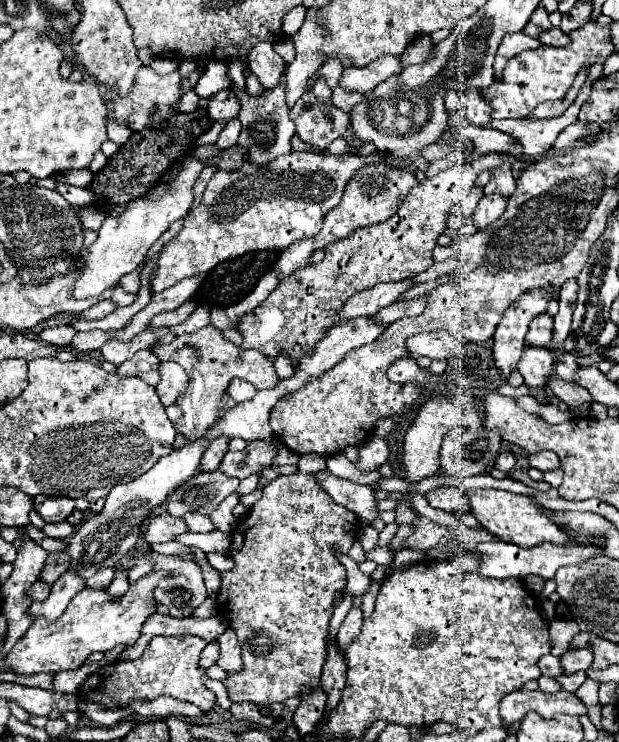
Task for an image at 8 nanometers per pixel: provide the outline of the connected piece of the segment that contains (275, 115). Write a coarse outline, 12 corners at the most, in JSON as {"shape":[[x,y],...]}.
{"shape":[[284,75],[260,97],[240,99],[238,145],[266,167],[292,151],[294,123],[284,103]]}

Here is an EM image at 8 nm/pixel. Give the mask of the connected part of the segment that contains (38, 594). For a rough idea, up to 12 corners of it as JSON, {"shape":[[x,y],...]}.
{"shape":[[36,581],[28,595],[32,601],[44,601],[50,585]]}

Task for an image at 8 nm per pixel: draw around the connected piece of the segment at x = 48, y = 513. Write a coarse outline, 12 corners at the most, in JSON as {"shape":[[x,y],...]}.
{"shape":[[34,497],[46,523],[62,523],[74,511],[74,499]]}

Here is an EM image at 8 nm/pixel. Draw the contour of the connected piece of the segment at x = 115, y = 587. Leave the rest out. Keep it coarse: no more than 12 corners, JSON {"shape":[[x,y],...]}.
{"shape":[[128,567],[114,573],[108,593],[120,597],[128,591]]}

